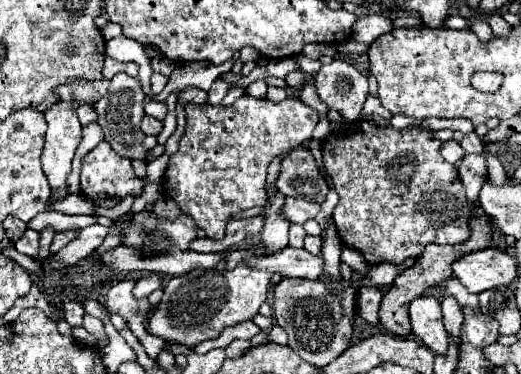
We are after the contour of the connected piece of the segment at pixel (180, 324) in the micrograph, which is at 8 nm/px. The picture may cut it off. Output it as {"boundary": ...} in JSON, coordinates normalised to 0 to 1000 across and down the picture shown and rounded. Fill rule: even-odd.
{"boundary":[[[418,703],[411,719],[372,719],[369,730],[330,741],[315,767],[303,832],[288,853],[288,885],[315,912],[376,928],[395,906],[418,901],[434,874],[484,853],[511,805],[518,746],[522,730],[484,719],[472,703],[457,703],[449,719]]]}

